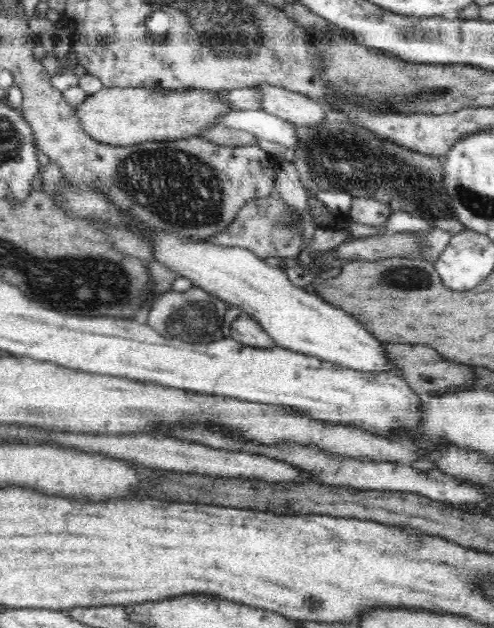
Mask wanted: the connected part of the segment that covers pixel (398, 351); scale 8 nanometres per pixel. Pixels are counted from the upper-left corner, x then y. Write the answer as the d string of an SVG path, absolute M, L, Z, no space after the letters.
M383 343L384 353L388 357L390 364L399 371L399 374L408 382L417 395L422 393L435 394L443 392L449 388L457 388L471 385L475 382L475 373L469 366L453 364L439 356L433 348L421 346L421 344L389 344Z

